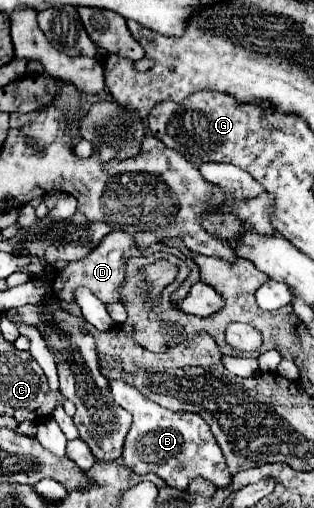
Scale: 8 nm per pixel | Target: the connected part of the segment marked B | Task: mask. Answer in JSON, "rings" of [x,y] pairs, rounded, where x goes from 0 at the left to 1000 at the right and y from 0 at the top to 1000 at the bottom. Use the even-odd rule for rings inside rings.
{"rings":[[[354,750],[354,770],[366,793],[392,797],[424,817],[424,837],[392,880],[392,911],[417,927],[430,927],[436,935],[494,931],[532,955],[570,967],[589,967],[602,947],[621,939],[653,939],[685,951],[685,959],[723,959],[736,951],[710,888],[691,876],[672,844],[634,817],[519,805],[500,793],[455,785],[443,770],[404,762],[404,754],[392,750]]]}

